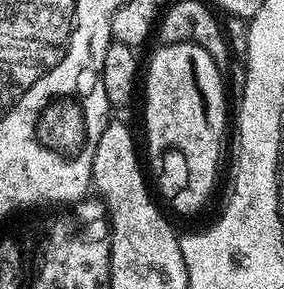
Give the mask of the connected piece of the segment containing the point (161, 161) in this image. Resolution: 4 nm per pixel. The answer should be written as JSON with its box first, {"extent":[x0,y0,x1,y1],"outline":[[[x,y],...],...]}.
{"extent":[143,41,225,215],"outline":[[[169,41],[149,59],[149,72],[143,75],[143,91],[145,87],[145,139],[149,142],[149,163],[153,166],[153,175],[157,178],[157,187],[161,195],[181,215],[193,215],[209,199],[213,186],[217,183],[217,166],[221,163],[221,138],[225,135],[225,83],[221,80],[222,68],[211,61],[211,53],[192,41]]]}

